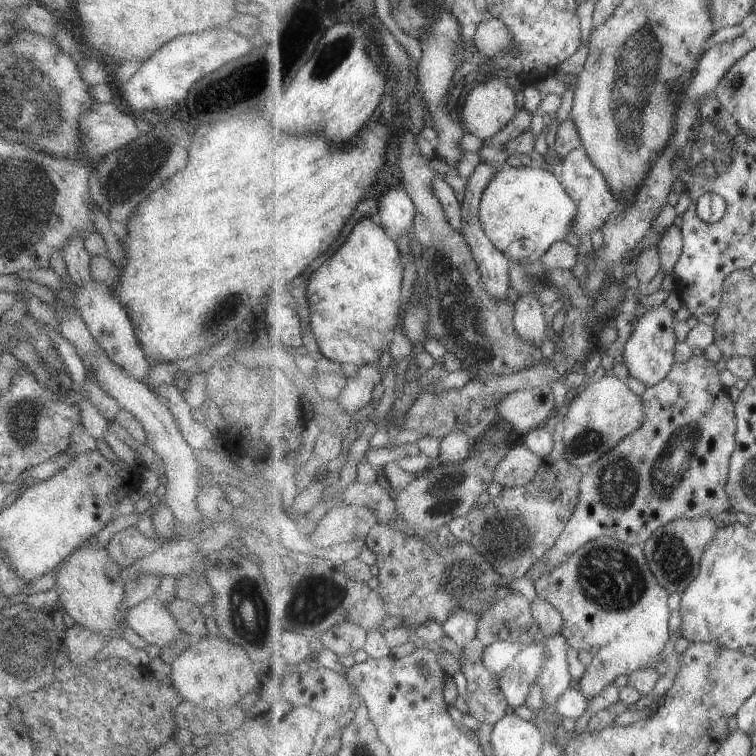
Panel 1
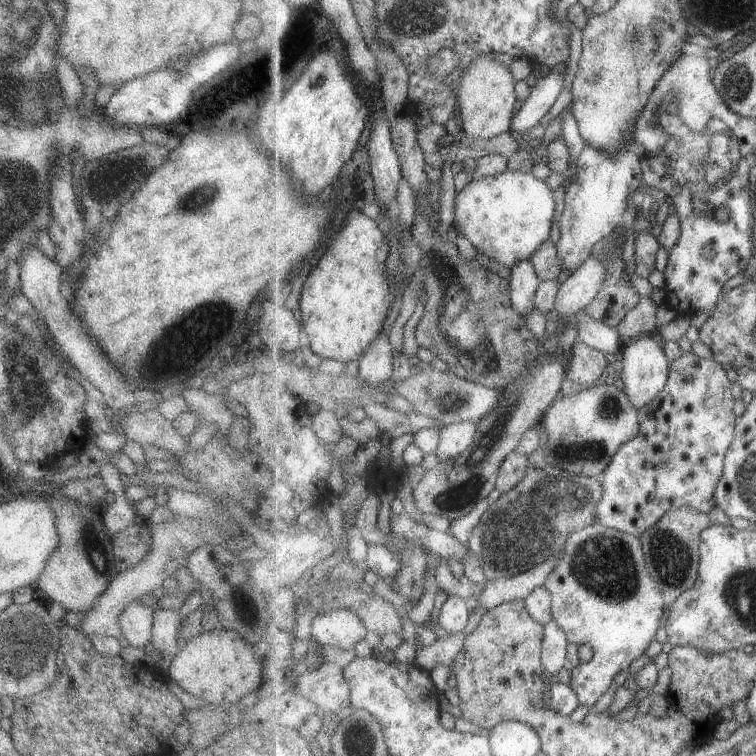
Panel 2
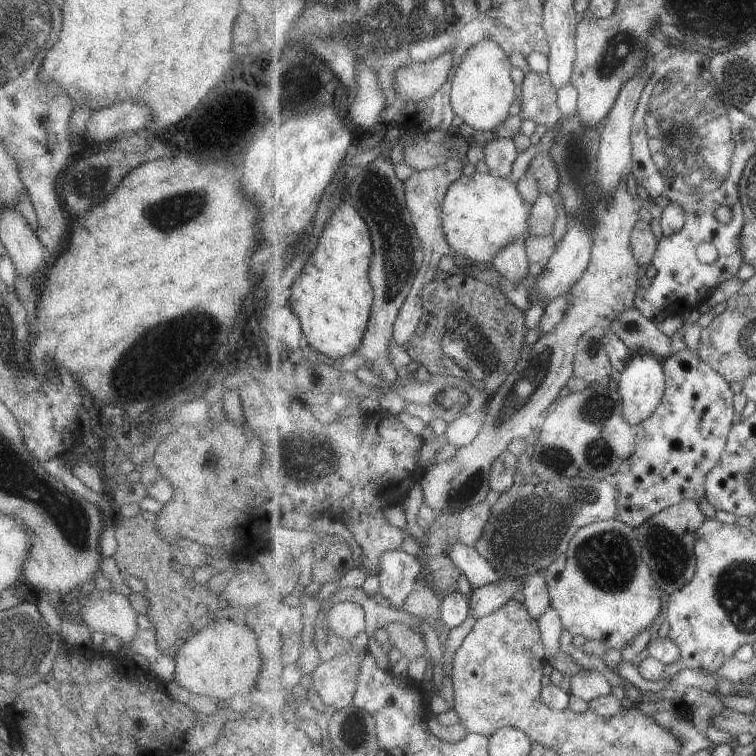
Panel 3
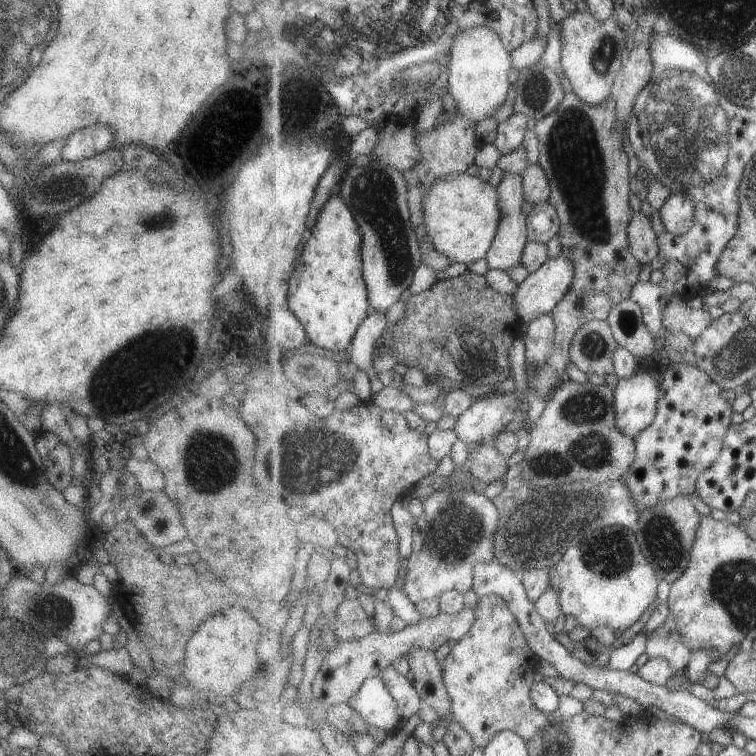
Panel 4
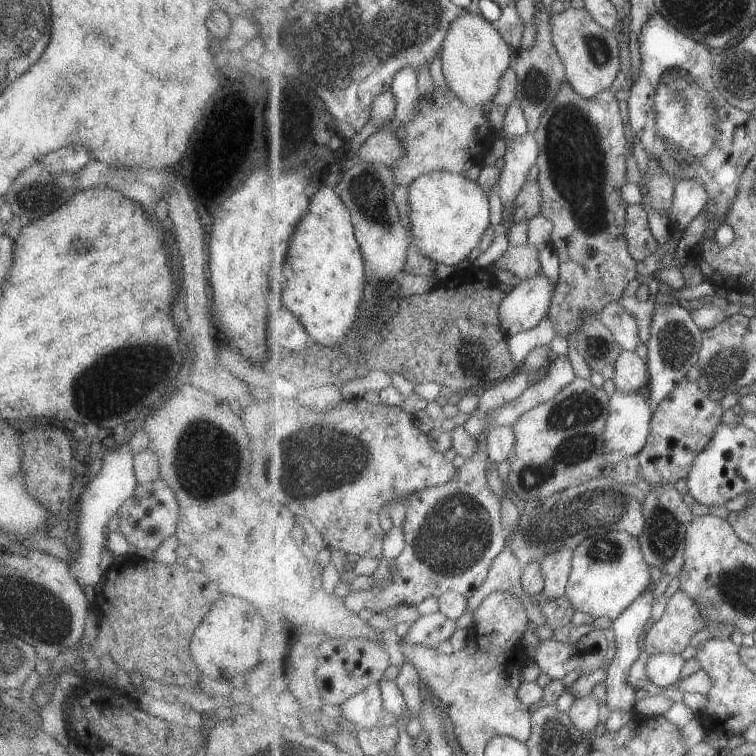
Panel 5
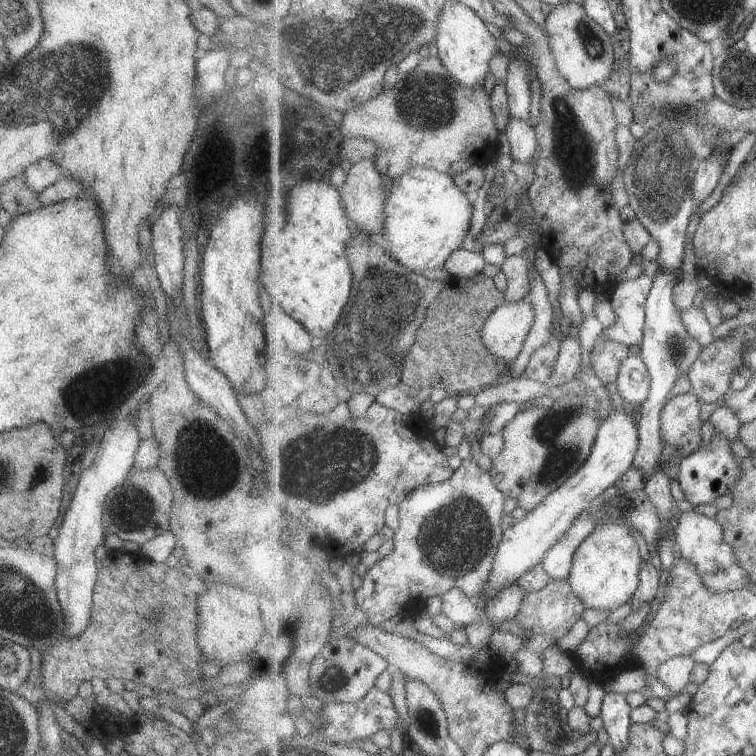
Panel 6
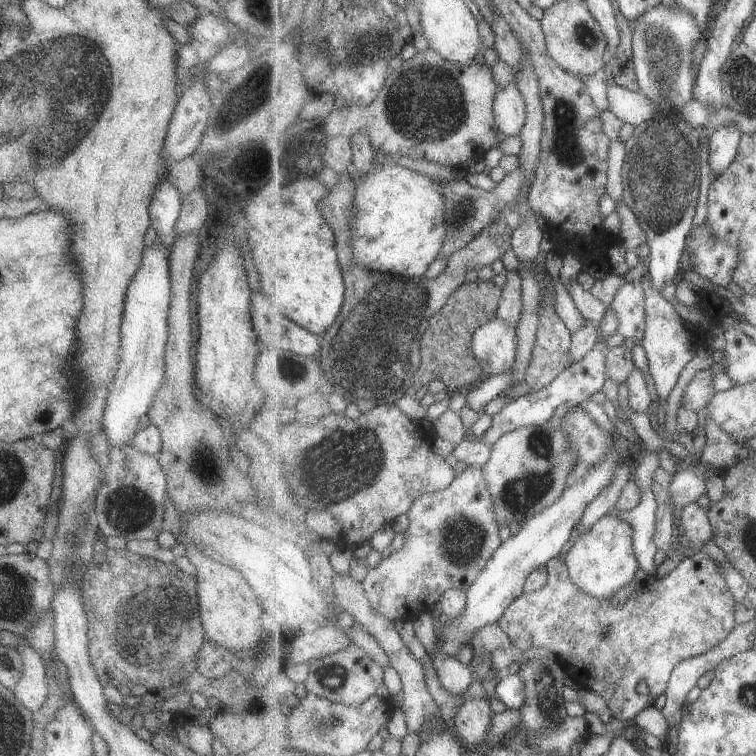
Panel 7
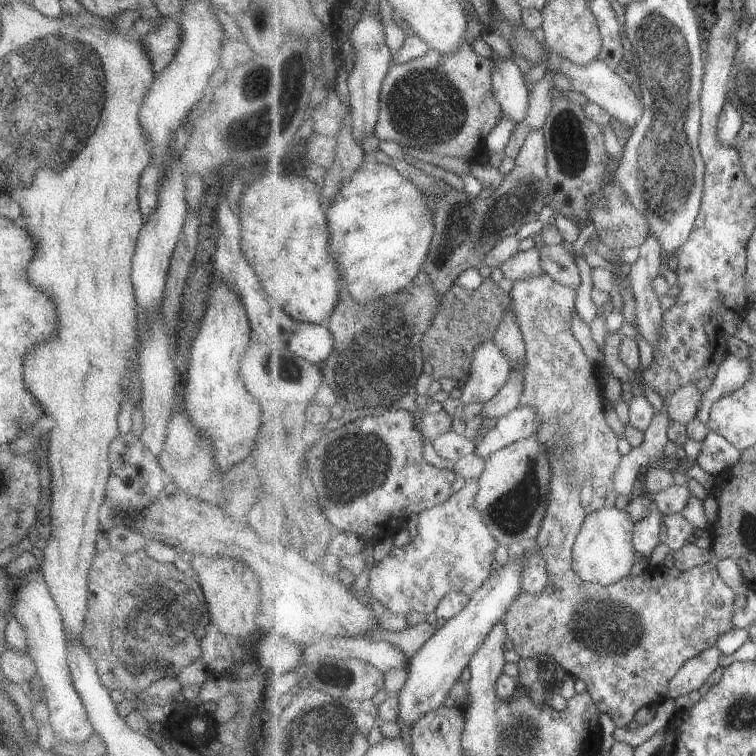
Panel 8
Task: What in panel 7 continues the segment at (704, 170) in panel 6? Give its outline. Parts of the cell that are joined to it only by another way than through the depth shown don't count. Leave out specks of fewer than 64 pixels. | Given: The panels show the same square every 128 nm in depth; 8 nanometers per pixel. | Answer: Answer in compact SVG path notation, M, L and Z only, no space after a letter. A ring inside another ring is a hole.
M721 126L717 132L712 133L708 164L712 174L719 177L725 172L735 158L742 141L741 130L737 126Z

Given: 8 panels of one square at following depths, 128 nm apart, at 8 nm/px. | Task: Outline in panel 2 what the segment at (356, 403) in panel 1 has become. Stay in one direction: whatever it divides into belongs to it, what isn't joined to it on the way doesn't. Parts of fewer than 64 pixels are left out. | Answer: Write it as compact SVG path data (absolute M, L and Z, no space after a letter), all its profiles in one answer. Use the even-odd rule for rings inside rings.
M383 328L379 338L373 344L369 344L369 348L363 352L359 360L358 378L371 388L387 382L393 376L393 352L389 346L389 338L385 336Z

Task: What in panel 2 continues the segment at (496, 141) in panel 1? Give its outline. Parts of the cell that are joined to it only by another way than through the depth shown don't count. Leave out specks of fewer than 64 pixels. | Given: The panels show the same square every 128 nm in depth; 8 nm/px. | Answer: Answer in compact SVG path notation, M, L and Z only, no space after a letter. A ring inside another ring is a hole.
M561 62L563 72L549 73L546 77L537 80L536 85L531 90L530 95L525 100L517 115L511 123L511 128L519 133L527 132L537 124L549 109L555 100L559 98L559 93L563 90L565 82L565 70L568 62Z

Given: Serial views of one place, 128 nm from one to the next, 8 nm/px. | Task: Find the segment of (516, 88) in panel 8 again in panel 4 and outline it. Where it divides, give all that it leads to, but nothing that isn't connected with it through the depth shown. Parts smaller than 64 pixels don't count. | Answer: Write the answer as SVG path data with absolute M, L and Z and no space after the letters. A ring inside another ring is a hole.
M506 172L503 180L497 186L498 190L498 204L501 205L502 218L500 219L499 230L489 252L486 254L486 262L489 269L503 269L509 270L513 266L521 263L521 256L523 250L528 243L528 220L523 214L523 200L524 197L524 180L522 174Z

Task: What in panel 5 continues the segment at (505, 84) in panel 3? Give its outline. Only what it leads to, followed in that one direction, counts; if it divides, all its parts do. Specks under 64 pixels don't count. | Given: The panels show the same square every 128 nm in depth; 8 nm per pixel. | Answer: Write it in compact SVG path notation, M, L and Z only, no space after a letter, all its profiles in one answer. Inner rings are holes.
M473 12L463 14L451 24L440 51L447 85L469 108L486 107L487 102L491 102L499 92L499 84L510 67L513 50L491 21Z

